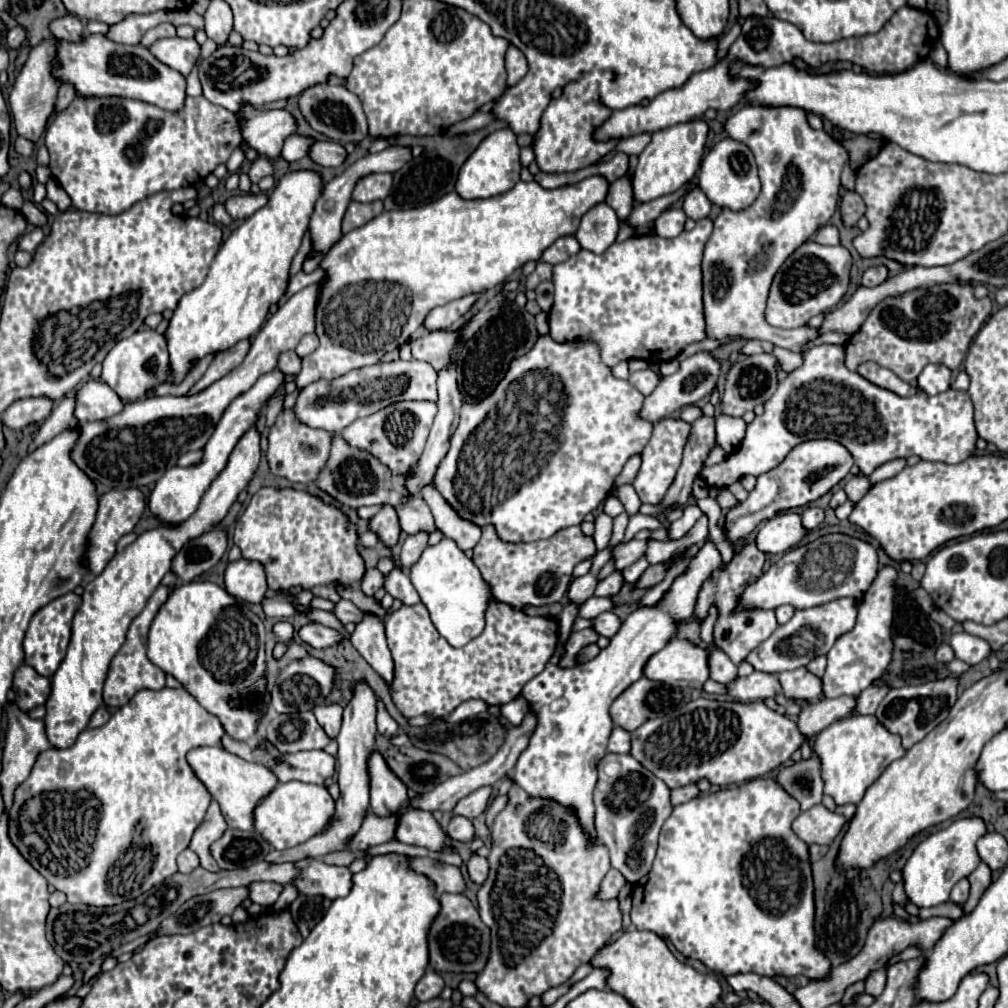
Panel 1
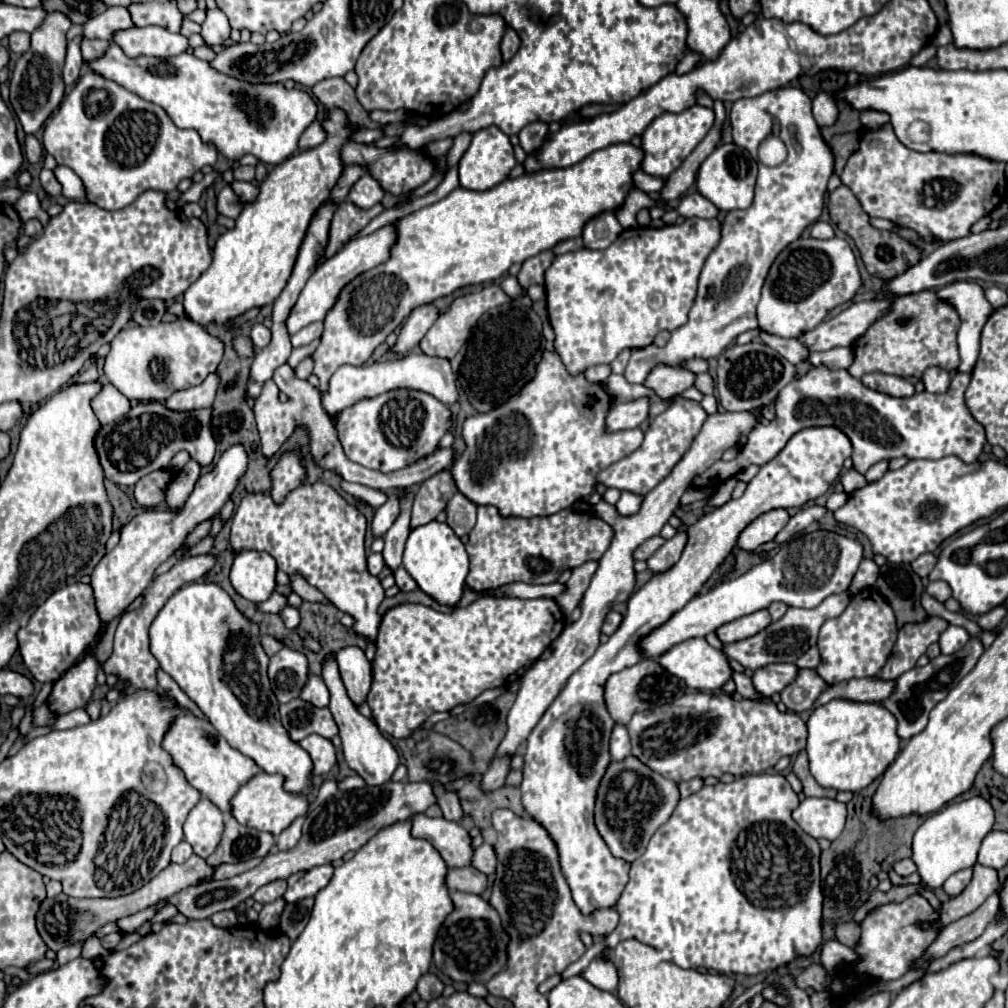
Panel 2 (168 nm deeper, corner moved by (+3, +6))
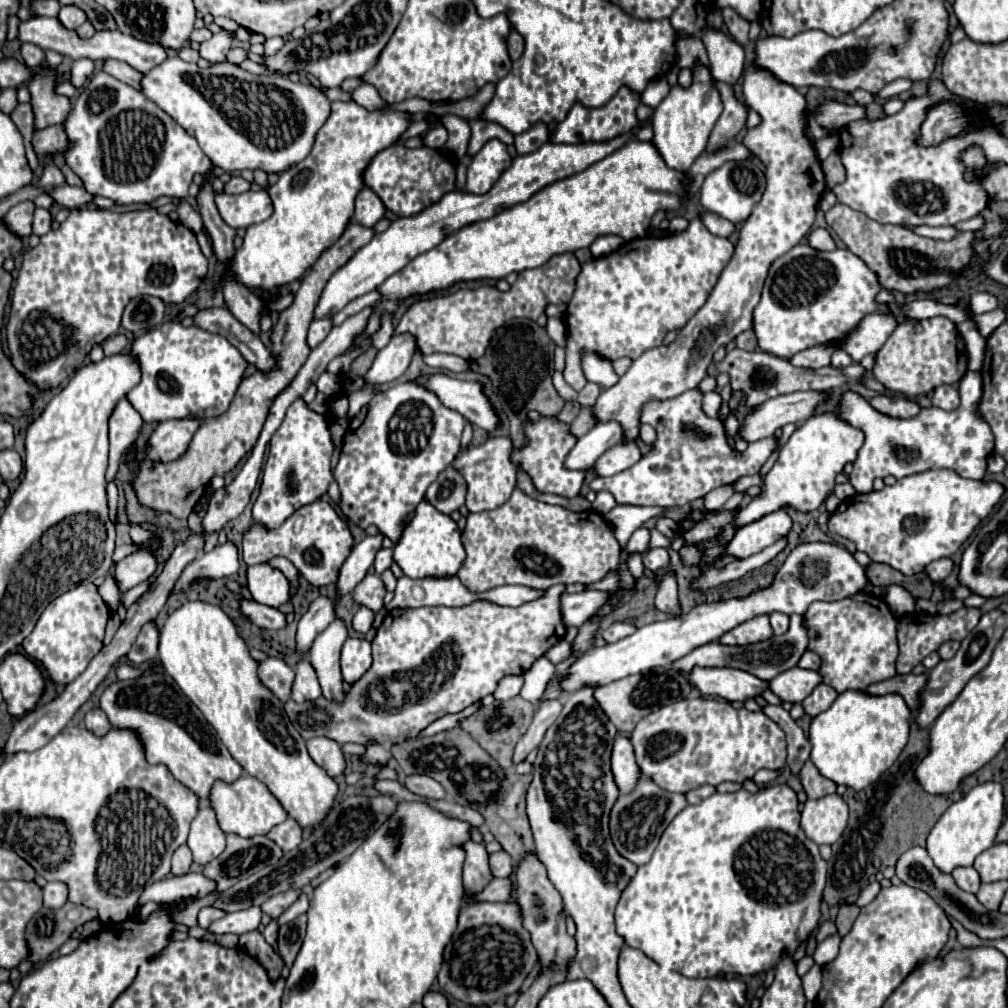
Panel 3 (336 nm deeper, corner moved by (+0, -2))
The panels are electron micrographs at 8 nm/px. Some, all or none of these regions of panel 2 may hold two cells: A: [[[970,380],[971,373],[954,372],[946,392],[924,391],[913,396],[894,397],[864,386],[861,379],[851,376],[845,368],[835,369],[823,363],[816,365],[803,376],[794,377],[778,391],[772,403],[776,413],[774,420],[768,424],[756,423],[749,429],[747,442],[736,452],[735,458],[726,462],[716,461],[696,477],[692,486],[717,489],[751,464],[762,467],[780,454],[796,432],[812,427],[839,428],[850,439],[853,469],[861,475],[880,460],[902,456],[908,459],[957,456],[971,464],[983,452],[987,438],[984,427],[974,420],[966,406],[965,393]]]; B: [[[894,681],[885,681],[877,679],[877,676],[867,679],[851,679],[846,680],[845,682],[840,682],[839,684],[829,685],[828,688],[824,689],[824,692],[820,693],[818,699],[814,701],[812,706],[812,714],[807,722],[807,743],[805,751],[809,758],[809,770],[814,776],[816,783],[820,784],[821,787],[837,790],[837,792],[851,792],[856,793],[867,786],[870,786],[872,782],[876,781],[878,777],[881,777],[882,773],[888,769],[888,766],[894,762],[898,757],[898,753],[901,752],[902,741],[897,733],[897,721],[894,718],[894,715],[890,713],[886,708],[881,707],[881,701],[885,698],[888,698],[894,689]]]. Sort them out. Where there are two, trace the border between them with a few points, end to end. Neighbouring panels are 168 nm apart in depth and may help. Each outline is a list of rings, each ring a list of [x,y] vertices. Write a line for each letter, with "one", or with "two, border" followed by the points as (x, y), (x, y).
A: one
B: two, border (880, 703), (837, 698), (830, 699), (812, 711)

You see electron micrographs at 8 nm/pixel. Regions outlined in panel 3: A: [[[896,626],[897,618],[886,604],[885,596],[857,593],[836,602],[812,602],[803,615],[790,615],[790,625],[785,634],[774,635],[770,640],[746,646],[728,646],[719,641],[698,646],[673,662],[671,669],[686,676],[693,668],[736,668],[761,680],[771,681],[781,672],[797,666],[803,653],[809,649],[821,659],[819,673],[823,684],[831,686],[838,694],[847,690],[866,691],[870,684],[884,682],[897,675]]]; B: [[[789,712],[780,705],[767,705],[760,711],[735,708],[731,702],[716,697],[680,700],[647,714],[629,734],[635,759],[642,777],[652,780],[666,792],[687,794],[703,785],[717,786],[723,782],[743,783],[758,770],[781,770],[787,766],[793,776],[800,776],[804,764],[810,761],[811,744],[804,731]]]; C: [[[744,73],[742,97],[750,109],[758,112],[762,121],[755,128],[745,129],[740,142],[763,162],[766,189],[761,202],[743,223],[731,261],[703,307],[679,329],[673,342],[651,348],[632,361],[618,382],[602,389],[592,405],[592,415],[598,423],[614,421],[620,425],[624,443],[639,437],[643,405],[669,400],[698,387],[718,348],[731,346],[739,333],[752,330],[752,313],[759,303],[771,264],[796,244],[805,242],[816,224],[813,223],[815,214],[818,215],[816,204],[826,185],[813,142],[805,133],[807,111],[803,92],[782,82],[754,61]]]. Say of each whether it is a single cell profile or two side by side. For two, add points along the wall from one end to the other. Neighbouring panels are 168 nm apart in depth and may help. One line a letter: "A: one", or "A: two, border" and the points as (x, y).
A: two, border (802, 615), (802, 626), (806, 631), (807, 637), (807, 649)
B: two, border (761, 710), (785, 735), (786, 765)
C: one

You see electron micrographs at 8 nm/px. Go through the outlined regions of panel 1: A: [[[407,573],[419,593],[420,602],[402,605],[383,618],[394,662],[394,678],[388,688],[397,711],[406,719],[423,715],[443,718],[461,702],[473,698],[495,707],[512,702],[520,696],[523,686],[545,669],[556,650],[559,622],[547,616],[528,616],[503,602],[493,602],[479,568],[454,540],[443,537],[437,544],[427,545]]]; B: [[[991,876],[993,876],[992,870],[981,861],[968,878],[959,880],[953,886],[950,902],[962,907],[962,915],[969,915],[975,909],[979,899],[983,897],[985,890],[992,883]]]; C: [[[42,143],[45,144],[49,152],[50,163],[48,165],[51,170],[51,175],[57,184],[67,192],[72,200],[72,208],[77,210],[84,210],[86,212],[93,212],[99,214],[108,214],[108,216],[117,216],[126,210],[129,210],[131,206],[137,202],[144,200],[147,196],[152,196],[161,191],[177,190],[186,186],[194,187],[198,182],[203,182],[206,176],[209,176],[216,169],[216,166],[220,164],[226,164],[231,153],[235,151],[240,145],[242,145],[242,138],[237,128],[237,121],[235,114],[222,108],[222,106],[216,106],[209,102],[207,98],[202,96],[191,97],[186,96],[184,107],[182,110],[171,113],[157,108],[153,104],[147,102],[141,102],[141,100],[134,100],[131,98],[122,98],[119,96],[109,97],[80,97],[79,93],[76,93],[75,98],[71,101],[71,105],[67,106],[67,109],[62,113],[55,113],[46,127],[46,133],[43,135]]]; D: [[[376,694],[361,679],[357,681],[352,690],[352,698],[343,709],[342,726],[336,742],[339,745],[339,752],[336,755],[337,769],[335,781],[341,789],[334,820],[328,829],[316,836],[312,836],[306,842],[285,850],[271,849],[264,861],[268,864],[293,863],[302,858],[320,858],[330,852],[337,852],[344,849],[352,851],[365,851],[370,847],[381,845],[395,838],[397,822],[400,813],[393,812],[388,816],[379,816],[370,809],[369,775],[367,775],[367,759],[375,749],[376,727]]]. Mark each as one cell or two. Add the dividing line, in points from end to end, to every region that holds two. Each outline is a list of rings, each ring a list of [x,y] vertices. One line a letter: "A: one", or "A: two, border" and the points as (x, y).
A: two, border (420, 600), (434, 627), (455, 647), (464, 645), (481, 632), (485, 608), (491, 600)
B: two, border (968, 878), (969, 895), (962, 906)
C: one
D: two, border (369, 808), (362, 818), (358, 829), (346, 841), (346, 848)

